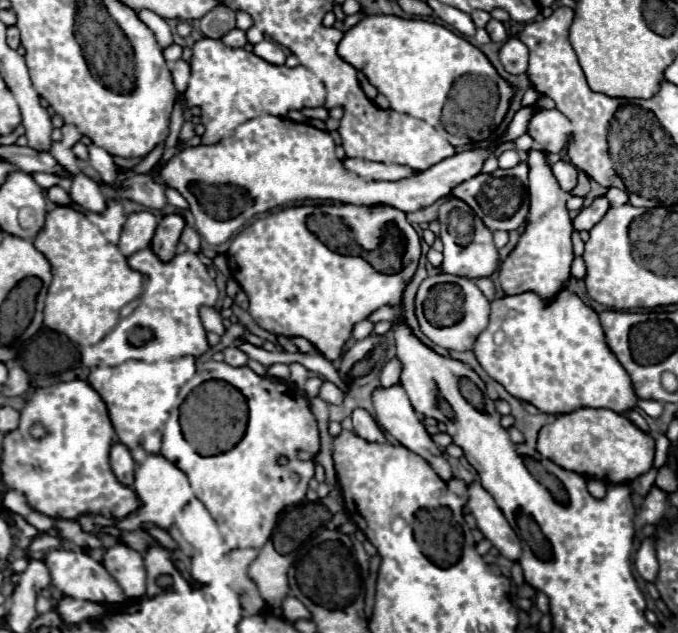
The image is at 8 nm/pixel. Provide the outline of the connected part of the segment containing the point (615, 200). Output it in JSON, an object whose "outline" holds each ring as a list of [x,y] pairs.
{"outline":[[[610,187],[610,189],[606,191],[606,195],[604,195],[604,197],[610,201],[610,205],[612,205],[612,207],[618,207],[618,205],[624,205],[624,203],[628,203],[628,193],[626,193],[624,189]]]}

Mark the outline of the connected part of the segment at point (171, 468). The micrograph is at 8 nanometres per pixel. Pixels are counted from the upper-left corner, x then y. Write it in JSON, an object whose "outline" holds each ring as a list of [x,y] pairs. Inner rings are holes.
{"outline":[[[148,455],[146,461],[140,467],[136,467],[136,479],[134,479],[132,489],[136,491],[140,505],[134,513],[122,519],[116,519],[116,527],[122,531],[140,531],[146,525],[156,525],[168,531],[174,525],[178,513],[184,509],[184,505],[190,503],[192,499],[192,489],[186,475],[162,455]]]}

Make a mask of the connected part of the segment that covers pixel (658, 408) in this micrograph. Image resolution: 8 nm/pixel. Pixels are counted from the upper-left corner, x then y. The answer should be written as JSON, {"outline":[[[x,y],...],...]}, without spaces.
{"outline":[[[638,399],[638,407],[640,407],[646,415],[650,415],[652,419],[658,419],[658,417],[662,415],[662,403],[658,403],[658,401],[644,401],[644,399]]]}

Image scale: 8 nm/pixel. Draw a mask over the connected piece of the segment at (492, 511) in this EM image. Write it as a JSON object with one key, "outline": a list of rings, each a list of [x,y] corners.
{"outline":[[[470,483],[470,511],[478,523],[478,529],[484,533],[486,539],[490,539],[494,543],[494,547],[510,561],[518,561],[522,555],[522,547],[520,541],[514,533],[514,529],[510,527],[510,523],[506,521],[506,517],[502,515],[502,511],[498,509],[498,505],[494,503],[492,495],[488,491],[482,489],[482,485]]]}

